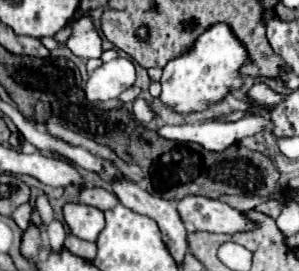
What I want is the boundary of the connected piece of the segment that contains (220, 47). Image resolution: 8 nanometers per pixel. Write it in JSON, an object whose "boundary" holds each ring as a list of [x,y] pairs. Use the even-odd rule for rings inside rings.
{"boundary":[[[214,24],[210,30],[198,36],[190,54],[174,58],[166,64],[162,74],[162,102],[172,106],[178,112],[196,112],[204,110],[208,104],[220,100],[228,90],[240,86],[238,68],[248,62],[246,48],[234,38],[232,30],[226,24]]]}

